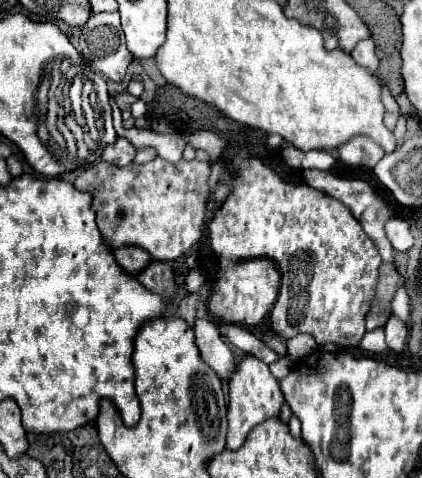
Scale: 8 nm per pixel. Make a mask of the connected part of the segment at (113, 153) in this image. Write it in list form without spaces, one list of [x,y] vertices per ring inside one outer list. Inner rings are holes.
[[[117,137],[117,141],[115,141],[113,145],[107,145],[107,147],[103,149],[101,159],[107,161],[107,163],[113,163],[113,165],[123,167],[123,165],[129,165],[129,163],[133,161],[135,151],[137,151],[137,149],[135,149],[127,139]]]

